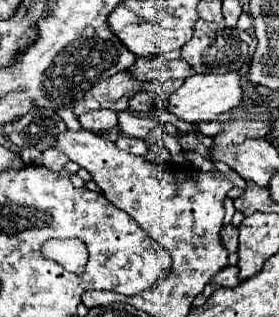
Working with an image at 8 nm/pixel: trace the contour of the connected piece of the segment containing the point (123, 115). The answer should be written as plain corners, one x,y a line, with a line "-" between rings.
118,112
118,126
122,130
122,134
126,136
134,136
134,138
150,138
152,130
156,128
156,120
152,118
138,118
130,112

